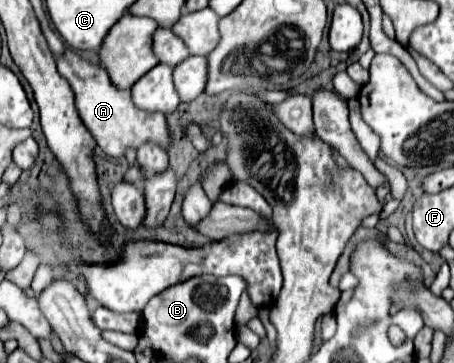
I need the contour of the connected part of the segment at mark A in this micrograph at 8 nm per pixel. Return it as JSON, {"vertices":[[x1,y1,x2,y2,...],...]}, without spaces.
{"vertices":[[67,49,63,57,57,57,57,69,61,71,61,75,65,75,71,89,75,91,75,107,79,111,79,117,105,155,123,157,127,149,137,151,145,143,157,143,159,147,167,149,169,125,165,115,139,111,131,101,131,91,113,87,107,71,103,71,99,65,89,65,77,53]]}

